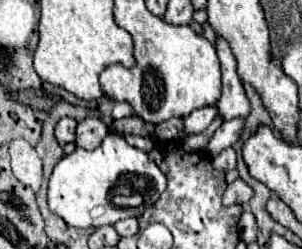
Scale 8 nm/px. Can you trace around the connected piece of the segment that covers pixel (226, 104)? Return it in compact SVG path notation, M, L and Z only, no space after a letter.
M216 35L216 53L222 65L222 97L218 101L218 111L224 121L234 117L246 117L250 113L250 101L244 91L244 83L236 73L236 57L228 41Z

